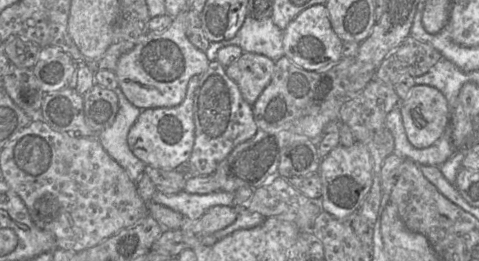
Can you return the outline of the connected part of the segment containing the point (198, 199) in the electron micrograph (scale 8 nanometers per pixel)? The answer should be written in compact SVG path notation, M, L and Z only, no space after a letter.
M219 190L209 194L189 194L184 191L177 194L167 194L157 191L152 196L151 203L166 206L179 212L185 218L198 219L213 206L233 206L234 193Z

